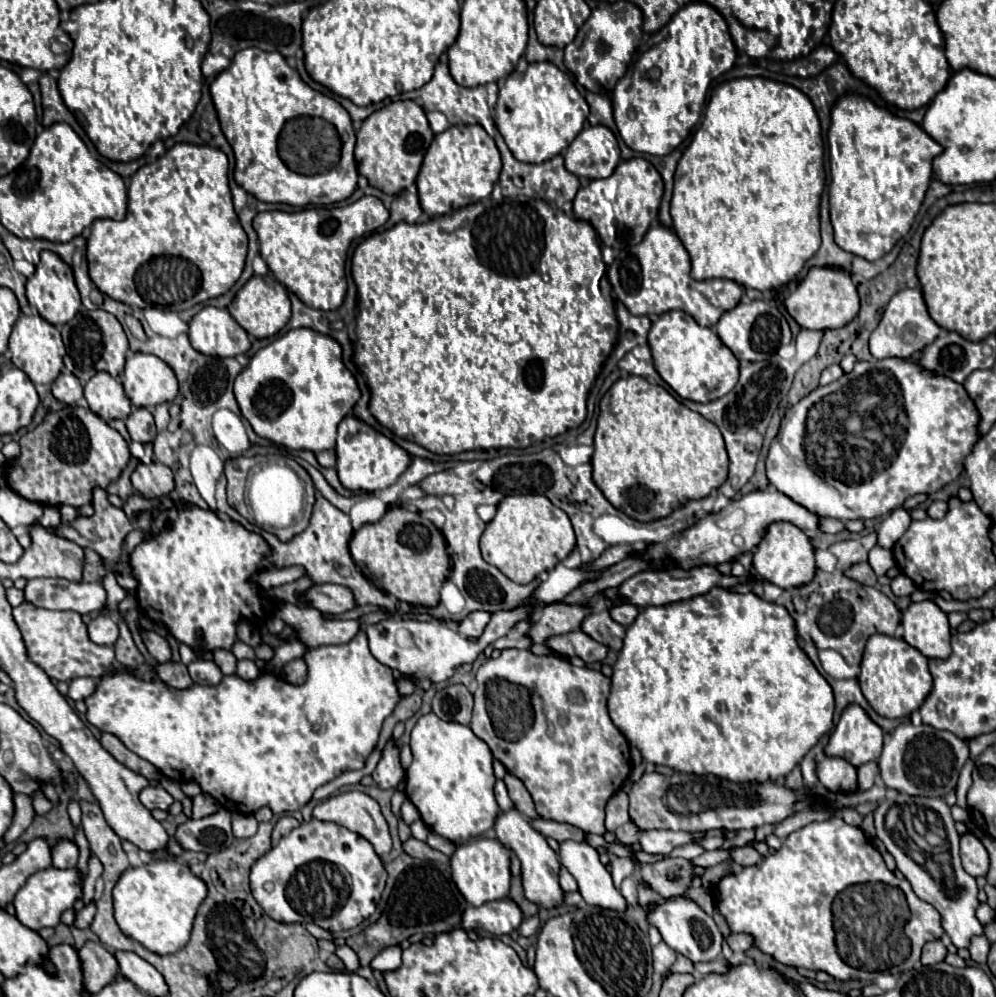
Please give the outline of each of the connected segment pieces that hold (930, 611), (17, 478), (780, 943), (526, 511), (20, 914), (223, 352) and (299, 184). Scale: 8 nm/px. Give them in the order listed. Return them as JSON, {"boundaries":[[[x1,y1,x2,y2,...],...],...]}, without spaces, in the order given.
{"boundaries":[[[933,601,911,603,903,613,901,625,905,629,903,639,925,657,947,659,951,655,947,615]],[[63,407,49,411,45,419,19,439,19,457,3,465,9,489,27,501,41,503,43,507,73,505,83,507,91,503,91,489,95,485,107,487,115,481,129,461,127,441,95,415,89,407]],[[841,817,809,823,791,833,779,851,761,859,757,865,745,867,737,875,723,877,715,889,715,895,719,897,715,905,733,933,753,935,755,947,783,965,825,971,839,981,867,979,869,973,847,965,837,953,831,903,845,887,871,881,899,887,905,893,911,909,911,919,905,925,905,931,913,945,911,959,919,961,923,945,945,935,939,911,935,911,931,903,923,903,905,879,897,879,893,871,887,869,871,839,867,839,859,827,847,825]],[[507,495,491,523,487,523,480,550,489,565,495,565,511,581,525,585,539,573,553,569,575,549,575,533,565,511,555,507,545,495]],[[49,867,49,869,37,871,27,879,27,883,15,895,13,905,17,911,17,919,31,931,39,931,43,927,55,927,59,923,61,913,71,909,73,903,81,897,83,897,83,877,77,867,73,869]],[[205,307,189,321,189,339,199,353,213,357,235,357,251,347,247,331,219,307]],[[257,47,239,51,233,57,231,67,227,67,223,73,219,73,217,79,211,83,211,97,213,97,213,103,215,103,219,121,221,121,221,129,223,129,227,141,231,143,231,147,235,151,235,181,247,193,259,197,259,201,265,201,265,203,287,203,287,205,296,208,303,208,308,205,331,205,331,203,345,201,357,189,357,177,359,177,359,173,357,173,357,165,355,165,355,159,353,159,355,131,353,131,349,113,335,99,331,99,331,97,327,97,327,95,323,95,319,91,313,91,307,83,303,83,301,77,299,77,299,73,287,65,287,61,283,59,283,55,279,55,279,53,267,53,267,51,261,51]]]}

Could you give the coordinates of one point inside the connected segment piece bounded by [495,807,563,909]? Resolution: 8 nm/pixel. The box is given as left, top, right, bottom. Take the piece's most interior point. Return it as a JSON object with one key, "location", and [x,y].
{"location":[540,866]}

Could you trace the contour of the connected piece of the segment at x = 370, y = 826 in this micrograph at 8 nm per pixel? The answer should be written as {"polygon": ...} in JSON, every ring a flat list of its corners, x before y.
{"polygon":[[347,791,347,793,339,793,339,795,333,795,325,801,321,801,313,809,313,817,321,819,321,821,333,821,337,825,343,825,343,827,359,833,361,837,371,841,371,845,379,857,385,857,391,851,389,827,387,827,387,821,383,819,383,813,379,811,379,803,375,803,375,799,371,799,363,791]]}

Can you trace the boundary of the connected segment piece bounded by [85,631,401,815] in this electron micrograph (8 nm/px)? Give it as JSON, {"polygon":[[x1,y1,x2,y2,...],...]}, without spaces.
{"polygon":[[361,631,353,641,345,643,345,645,325,645,325,647,317,647,317,649,309,649,309,653,305,655,305,663,307,663,307,681,303,685,291,685,287,683,281,675,273,675,273,673,261,673,257,681,249,683,239,679,237,675,229,675,225,677,217,687,205,687,205,685,193,685,191,689,173,689,167,687,167,683,163,681,141,681,133,675,127,675,123,671,113,671,109,669,105,673,105,677,101,679,99,687,95,689,95,693,91,697,85,699,87,705,87,721,91,725,95,725,99,731,103,733,111,733,115,735,127,749,131,749,133,753,137,753,141,759,147,759,149,763,153,763,163,775,167,775,173,781,195,781,201,785,203,793,211,795,221,807,225,807,231,813,255,813,261,807,269,807,273,813,283,813,283,811,297,811,301,807,305,807,311,797,313,791,329,781,333,781,337,775,341,775,343,771,351,771,351,769,363,769,367,757,371,755,371,751,377,745,379,739,379,731,383,721,393,713,397,701,401,697,397,697,397,685,395,679,391,675,391,669,383,663,379,663,369,647,367,647,367,637,365,631]]}

